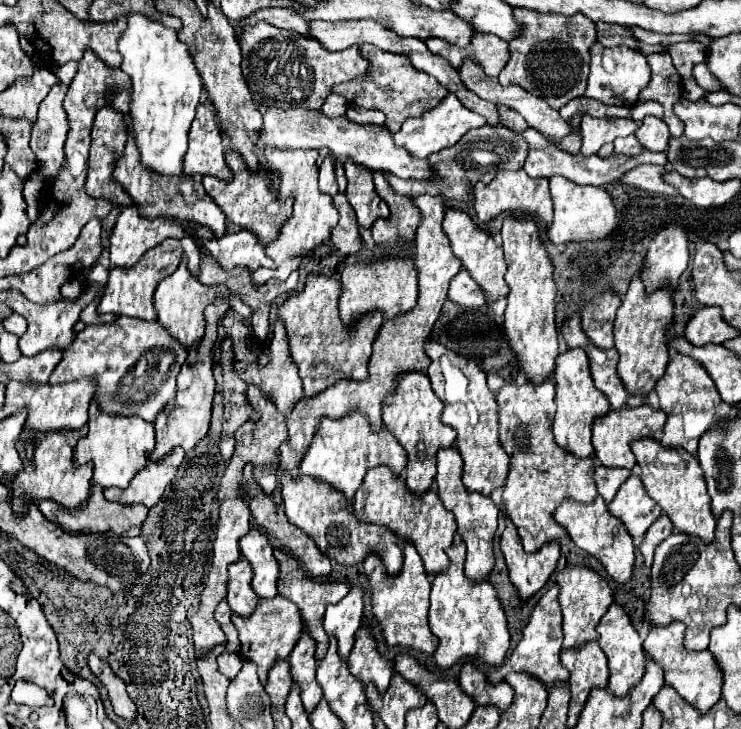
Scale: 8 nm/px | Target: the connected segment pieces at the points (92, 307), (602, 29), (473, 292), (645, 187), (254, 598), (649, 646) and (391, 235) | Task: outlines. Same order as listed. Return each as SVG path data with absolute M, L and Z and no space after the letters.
M96 297L92 303L88 303L86 309L80 313L80 320L86 325L109 324L117 320L116 317L118 318L119 316L112 315L112 313L108 313L108 315L100 315L100 313L96 311L98 303L100 303L100 297Z
M598 21L596 23L596 33L598 33L598 43L604 47L618 47L618 45L626 45L630 49L638 49L638 41L632 35L632 31L628 27L616 25L616 23L606 23L606 21Z
M460 269L460 273L450 281L450 291L448 297L468 309L478 309L486 305L486 295L480 289L480 285L472 279L472 275L466 269Z
M640 165L632 171L628 171L620 183L638 187L642 191L650 191L650 193L658 193L658 195L666 195L666 197L674 197L678 195L676 189L672 189L672 185L668 185L662 177L666 173L666 167L660 165Z
M240 557L236 563L228 567L230 583L228 583L228 603L234 613L248 615L258 605L258 595L252 589L252 567L246 557Z
M674 621L666 627L652 627L644 641L644 649L646 649L648 657L656 659L656 663L660 663L664 667L666 685L672 685L680 693L680 697L684 697L690 705L696 705L696 709L708 711L720 699L722 671L720 671L720 665L716 663L714 655L708 649L706 651L688 651L684 647L684 631L686 631L686 625L680 621Z
M382 171L374 173L374 185L378 195L388 203L390 217L376 219L370 227L376 243L386 243L392 249L410 249L414 233L420 223L420 211L414 207L410 197L398 195L386 181Z

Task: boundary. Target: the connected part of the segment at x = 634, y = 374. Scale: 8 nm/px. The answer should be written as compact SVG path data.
M640 271L632 277L626 295L622 297L622 305L618 309L614 339L616 349L620 353L618 375L624 381L626 389L634 395L648 395L656 381L664 375L666 363L670 361L670 351L666 343L666 331L674 319L674 301L672 289L660 287L654 293L646 293L646 285L640 279Z

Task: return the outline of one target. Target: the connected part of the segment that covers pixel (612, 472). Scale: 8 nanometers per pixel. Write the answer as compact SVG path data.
M595 458L594 460L594 481L598 485L598 493L604 497L606 503L610 503L620 489L620 485L630 477L628 469L608 469Z

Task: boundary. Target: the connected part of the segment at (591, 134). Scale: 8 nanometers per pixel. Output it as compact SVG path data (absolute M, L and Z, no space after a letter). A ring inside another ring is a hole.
M584 115L580 121L582 129L582 155L594 155L604 143L612 143L616 137L632 135L642 121L634 119L594 119Z

